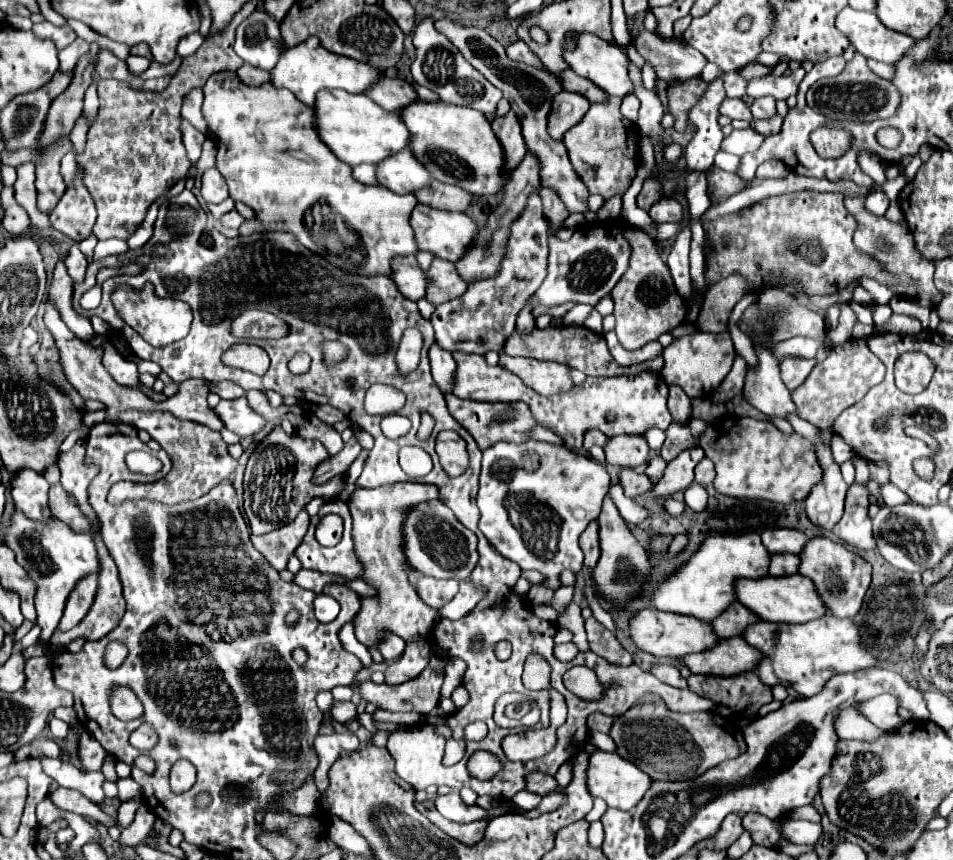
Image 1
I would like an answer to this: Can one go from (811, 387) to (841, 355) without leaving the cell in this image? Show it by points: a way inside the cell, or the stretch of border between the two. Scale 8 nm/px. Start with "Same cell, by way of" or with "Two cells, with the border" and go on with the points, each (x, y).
Same cell, by way of (830, 372)

